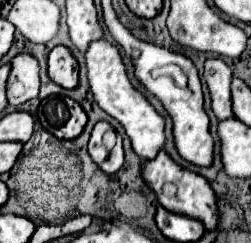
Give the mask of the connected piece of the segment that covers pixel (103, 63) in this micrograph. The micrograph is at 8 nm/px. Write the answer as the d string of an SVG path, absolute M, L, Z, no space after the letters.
M100 38L88 46L88 50L84 52L84 58L86 58L86 68L88 68L90 90L94 94L94 100L98 102L98 106L124 126L124 132L128 134L132 148L140 158L144 158L144 160L154 158L158 154L158 150L164 148L164 118L130 84L122 58L118 54L118 48L112 46L110 42L106 42L104 38Z

